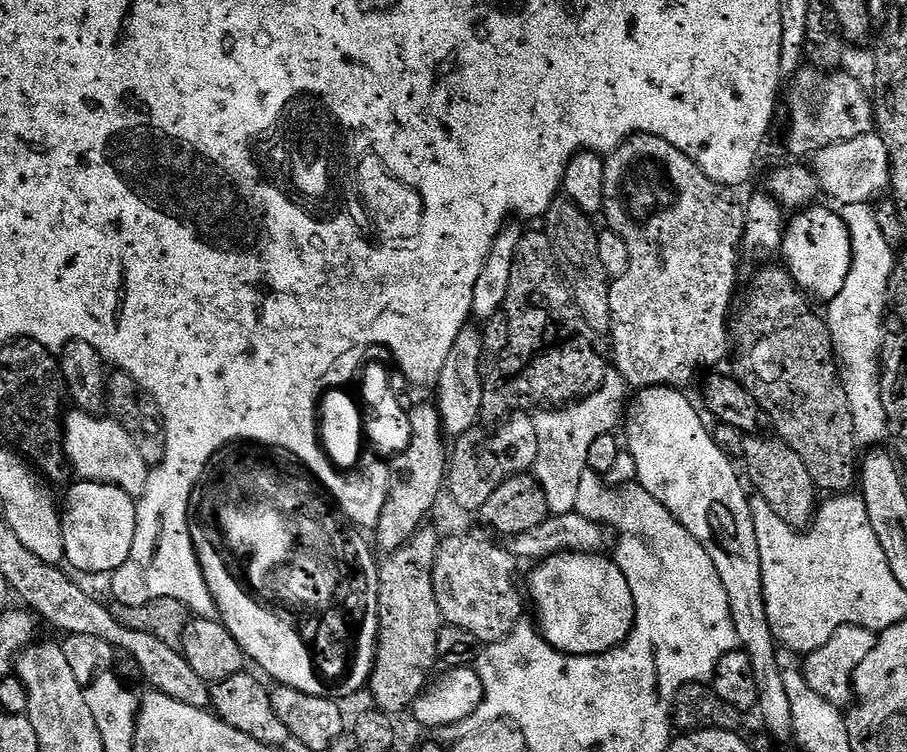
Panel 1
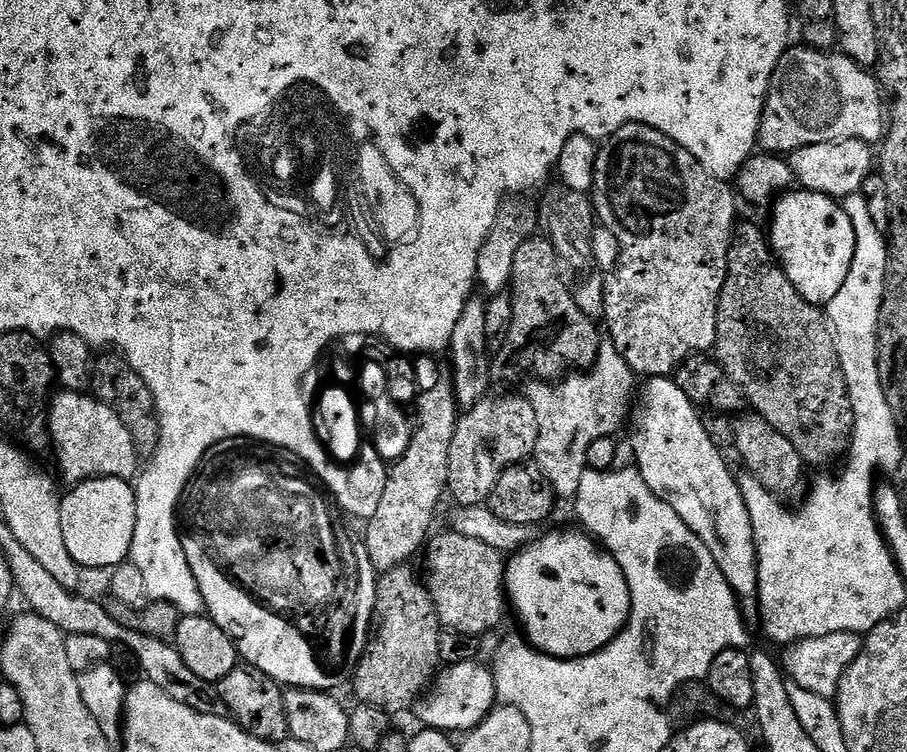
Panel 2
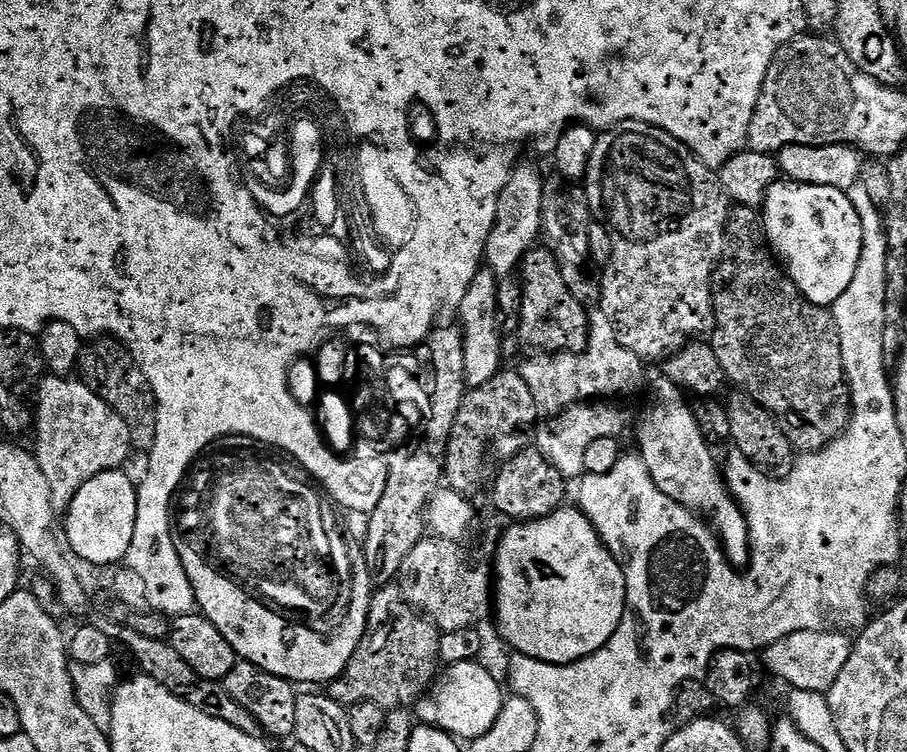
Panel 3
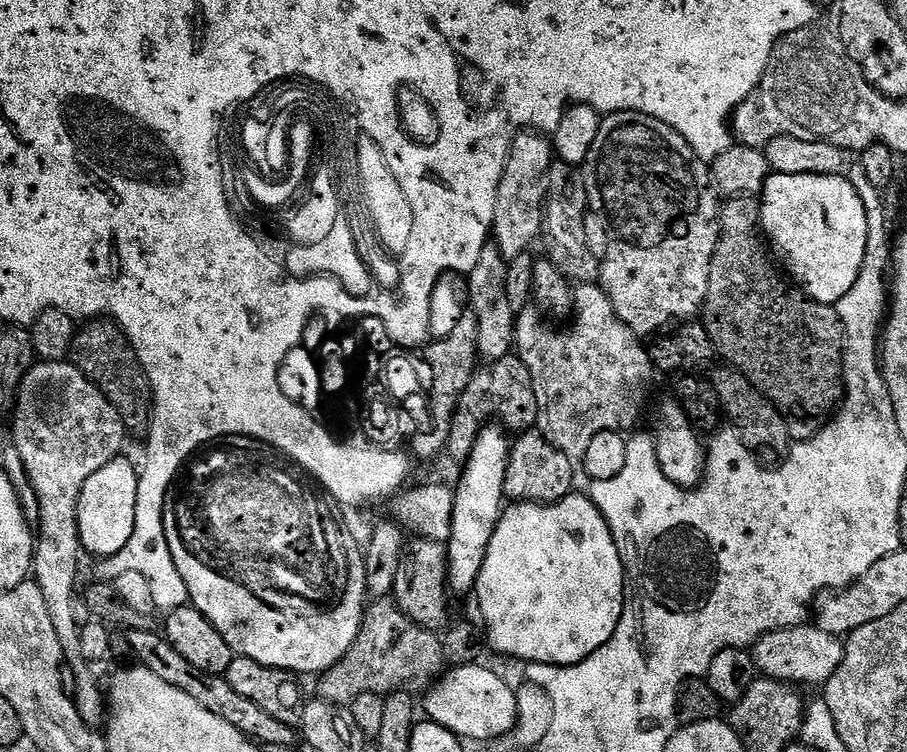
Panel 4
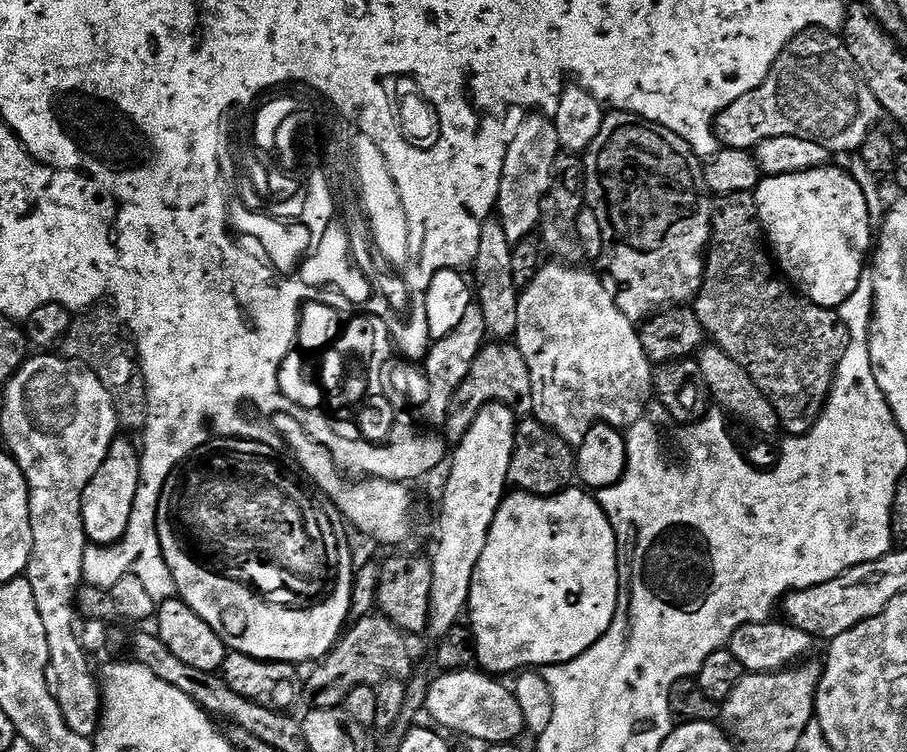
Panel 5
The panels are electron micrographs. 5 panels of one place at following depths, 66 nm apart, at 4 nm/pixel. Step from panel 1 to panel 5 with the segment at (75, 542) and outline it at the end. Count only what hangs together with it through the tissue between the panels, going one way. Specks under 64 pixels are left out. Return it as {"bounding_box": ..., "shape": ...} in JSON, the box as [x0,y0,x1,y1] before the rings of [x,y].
{"bounding_box":[82,438,141,546],"shape":[[[117,438],[112,443],[106,462],[98,470],[98,474],[90,482],[84,492],[82,502],[82,518],[84,532],[89,541],[96,546],[116,546],[129,535],[135,510],[135,496],[138,494],[141,471],[141,453],[130,441]]]}

